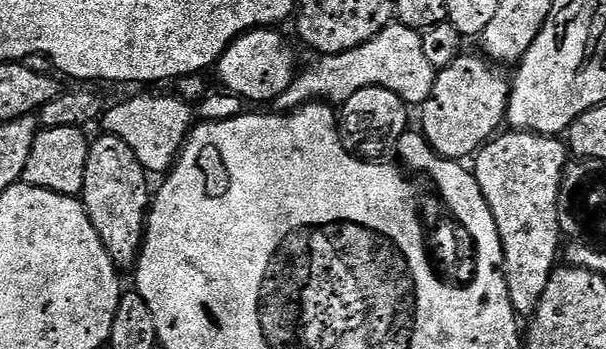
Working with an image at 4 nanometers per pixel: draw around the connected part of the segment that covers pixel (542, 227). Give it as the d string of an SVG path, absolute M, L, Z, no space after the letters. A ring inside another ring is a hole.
M509 130L508 135L500 133L495 136L491 141L484 144L480 148L478 154L475 156L474 174L478 185L482 189L482 197L486 197L486 205L490 205L490 213L494 217L494 225L498 225L498 237L502 241L502 253L504 254L504 276L506 277L506 285L510 293L510 305L514 309L514 313L518 317L531 317L538 309L538 301L542 301L542 293L546 293L546 285L550 285L550 277L552 272L558 266L558 260L561 258L562 247L560 251L560 231L562 225L558 221L558 195L560 193L560 179L564 176L564 169L569 162L570 155L566 150L565 144L559 138L550 135L535 135L533 131L514 131Z

